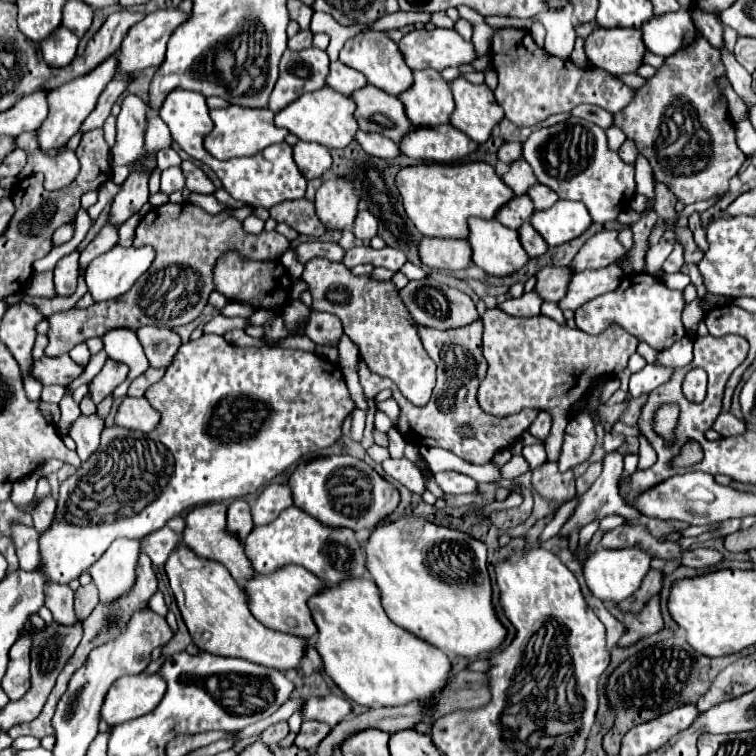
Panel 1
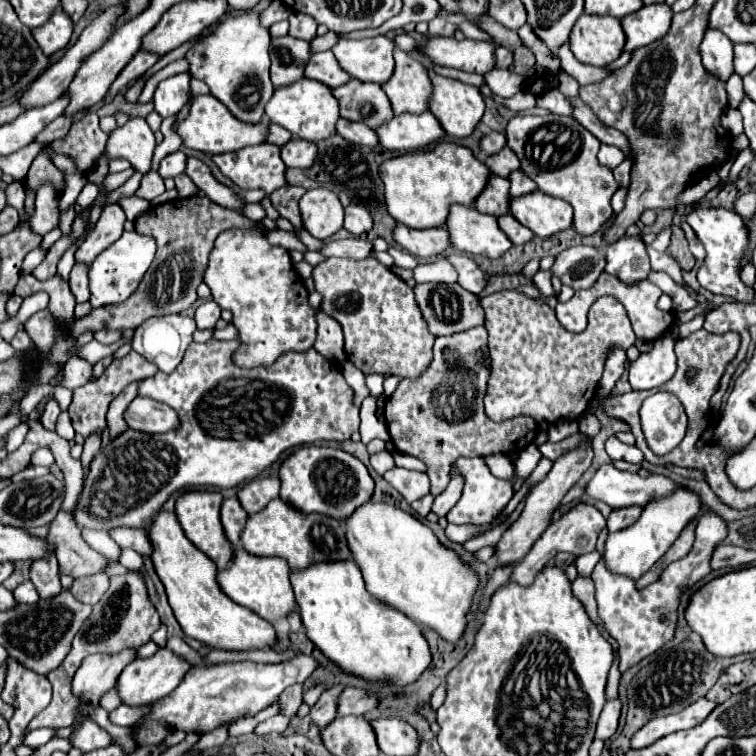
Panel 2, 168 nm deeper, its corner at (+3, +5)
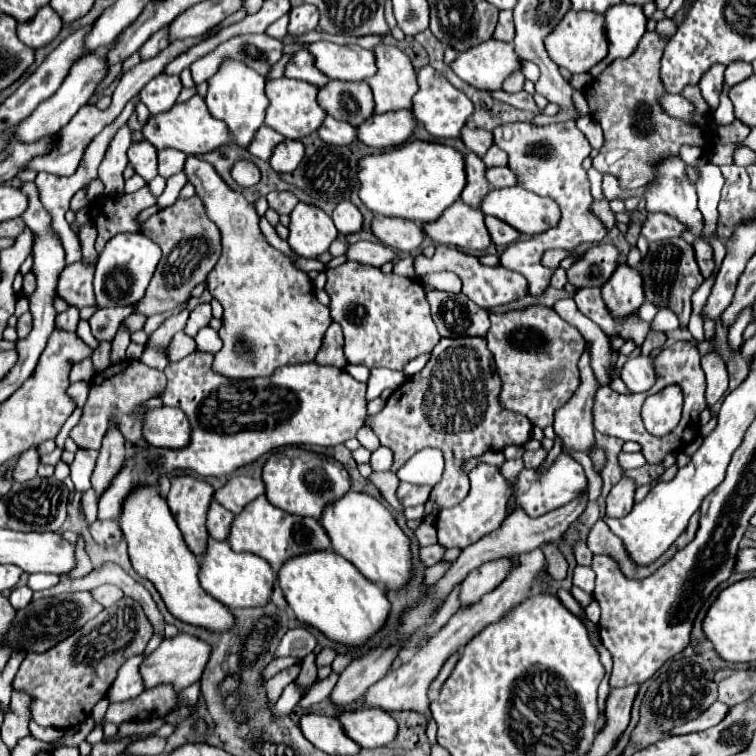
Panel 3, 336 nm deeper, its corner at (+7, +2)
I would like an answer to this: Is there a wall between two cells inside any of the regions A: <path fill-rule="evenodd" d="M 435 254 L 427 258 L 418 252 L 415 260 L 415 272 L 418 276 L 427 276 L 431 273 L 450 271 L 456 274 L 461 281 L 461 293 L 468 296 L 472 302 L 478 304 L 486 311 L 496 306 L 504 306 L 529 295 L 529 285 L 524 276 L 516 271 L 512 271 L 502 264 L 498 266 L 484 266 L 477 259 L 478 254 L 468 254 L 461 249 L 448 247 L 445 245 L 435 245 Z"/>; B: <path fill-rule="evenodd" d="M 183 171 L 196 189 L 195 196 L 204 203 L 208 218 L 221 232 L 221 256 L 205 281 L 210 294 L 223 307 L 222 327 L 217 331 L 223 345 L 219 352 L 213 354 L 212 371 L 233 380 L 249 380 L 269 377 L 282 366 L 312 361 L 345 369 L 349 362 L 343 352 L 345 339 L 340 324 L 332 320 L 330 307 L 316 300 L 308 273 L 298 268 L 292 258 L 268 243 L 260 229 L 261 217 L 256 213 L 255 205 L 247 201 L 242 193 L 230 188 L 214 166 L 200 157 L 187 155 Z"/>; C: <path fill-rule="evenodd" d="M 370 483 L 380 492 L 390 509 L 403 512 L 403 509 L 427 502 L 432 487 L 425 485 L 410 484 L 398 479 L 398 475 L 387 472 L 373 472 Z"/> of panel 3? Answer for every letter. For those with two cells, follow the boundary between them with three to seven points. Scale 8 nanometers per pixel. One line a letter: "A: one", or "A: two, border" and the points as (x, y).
A: one
B: two, border (332, 320), (324, 332), (322, 342), (314, 358), (315, 360)
C: two, border (400, 481), (396, 488), (396, 498), (403, 508)

